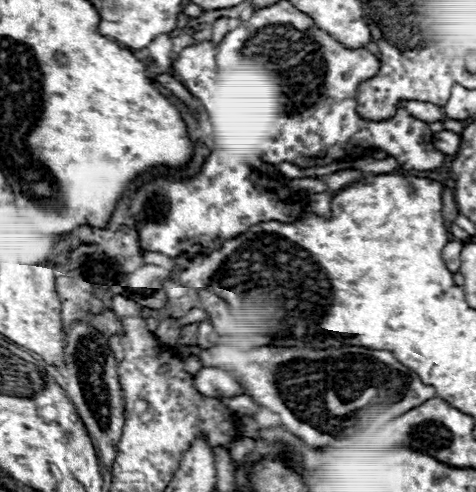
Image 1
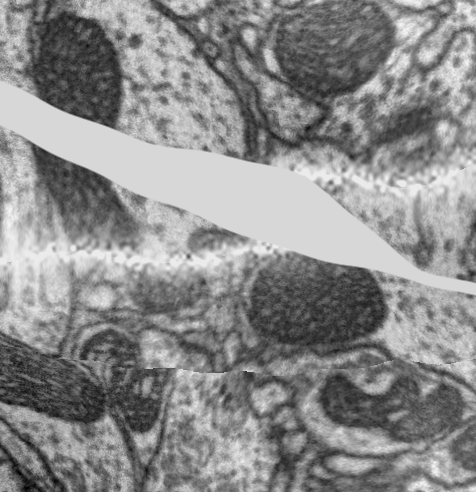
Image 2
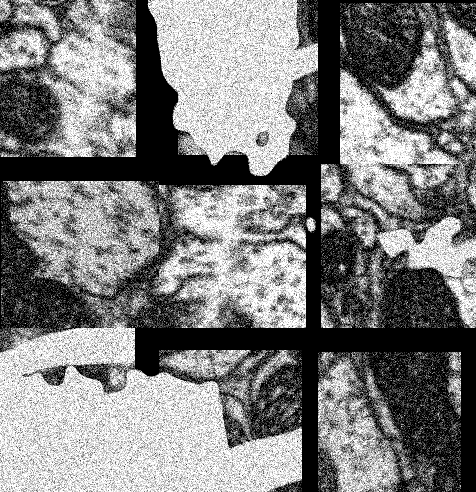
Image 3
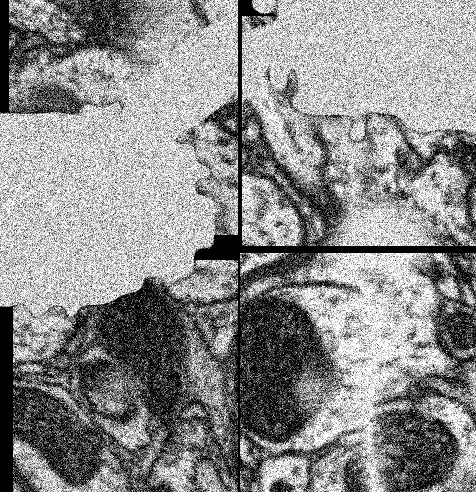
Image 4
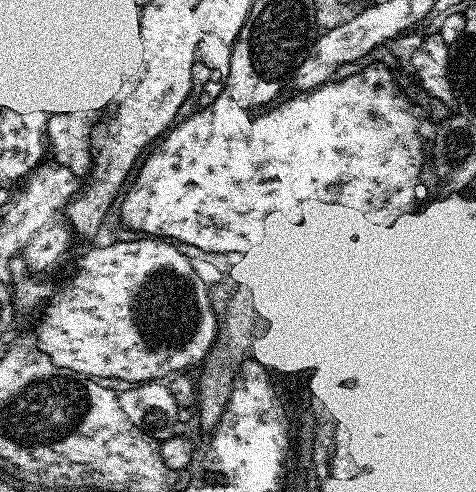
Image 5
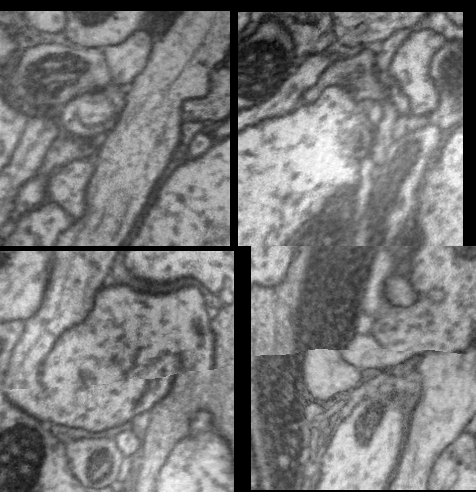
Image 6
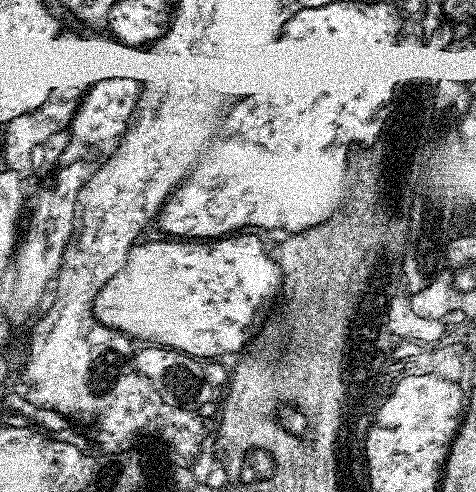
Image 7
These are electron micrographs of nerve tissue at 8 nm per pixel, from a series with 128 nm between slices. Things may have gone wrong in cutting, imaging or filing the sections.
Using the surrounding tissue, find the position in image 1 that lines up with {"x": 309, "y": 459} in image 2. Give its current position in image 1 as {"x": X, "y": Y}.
{"x": 280, "y": 455}

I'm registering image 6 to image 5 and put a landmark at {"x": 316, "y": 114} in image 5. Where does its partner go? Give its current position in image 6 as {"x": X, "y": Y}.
{"x": 295, "y": 118}

